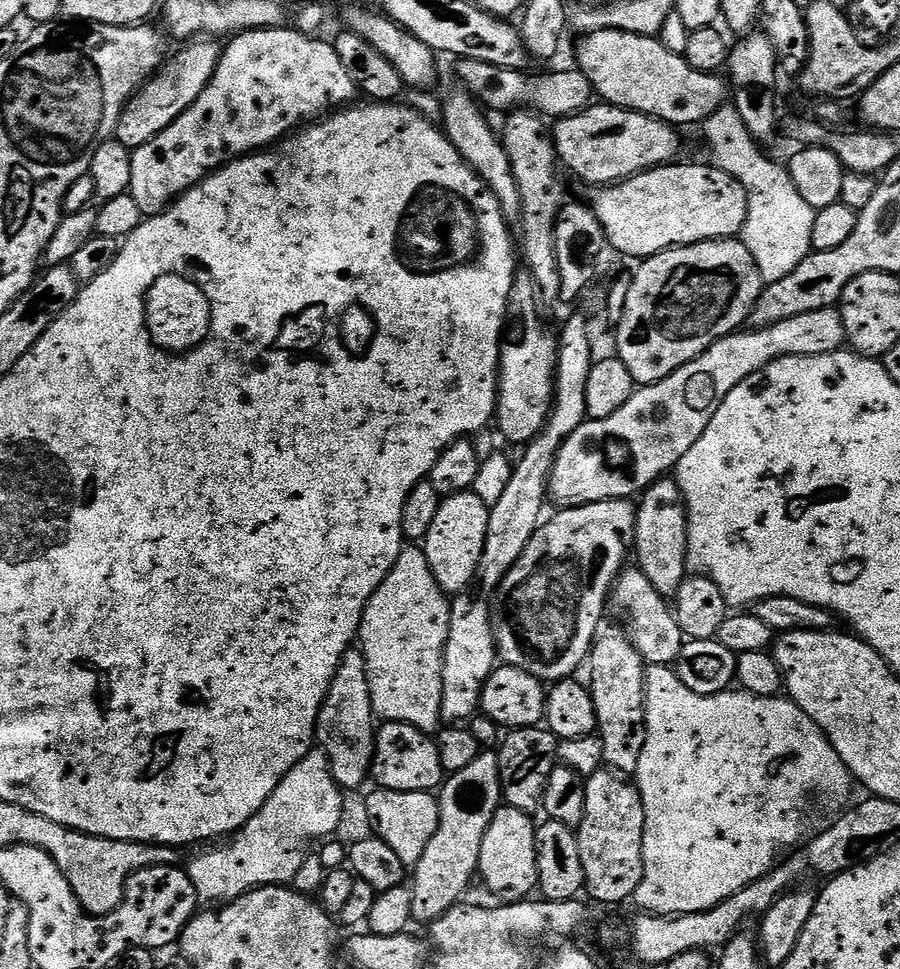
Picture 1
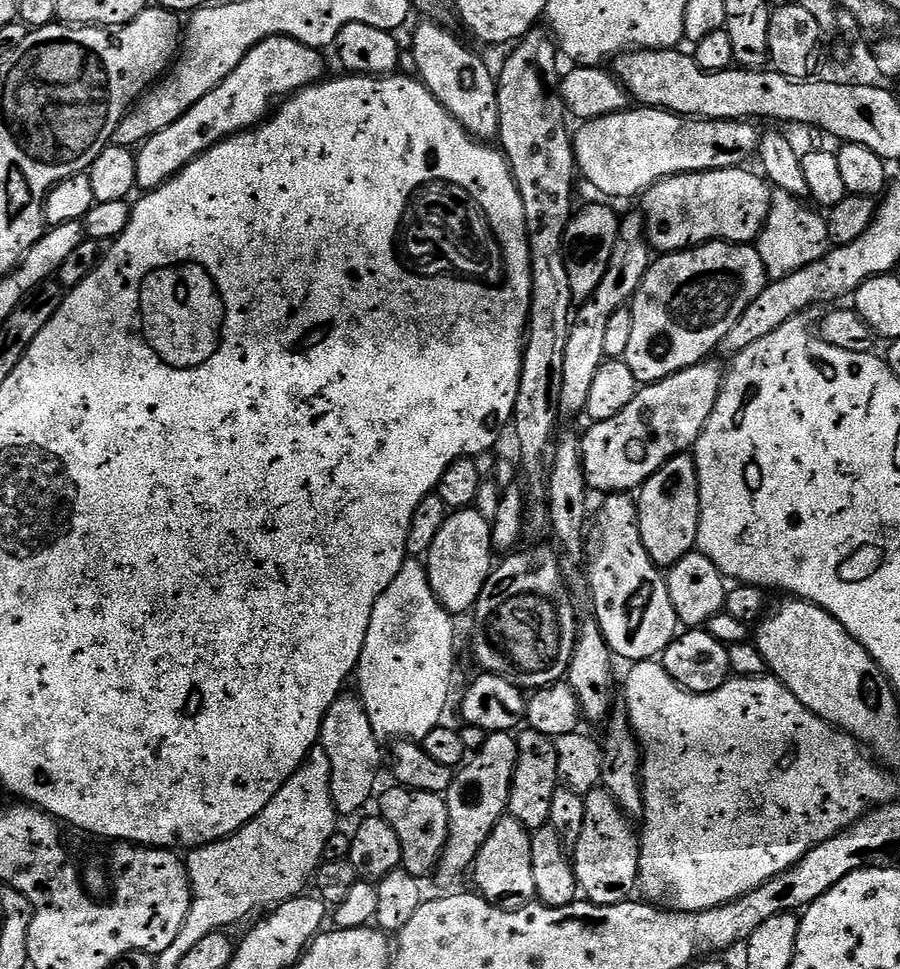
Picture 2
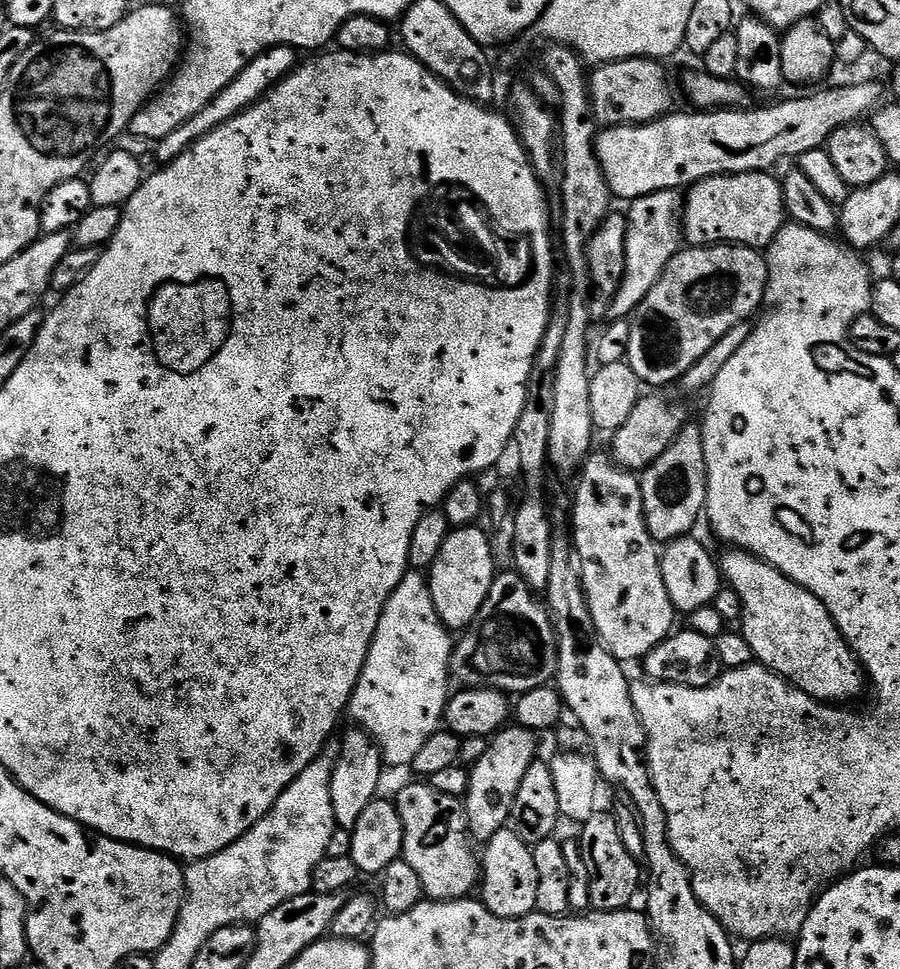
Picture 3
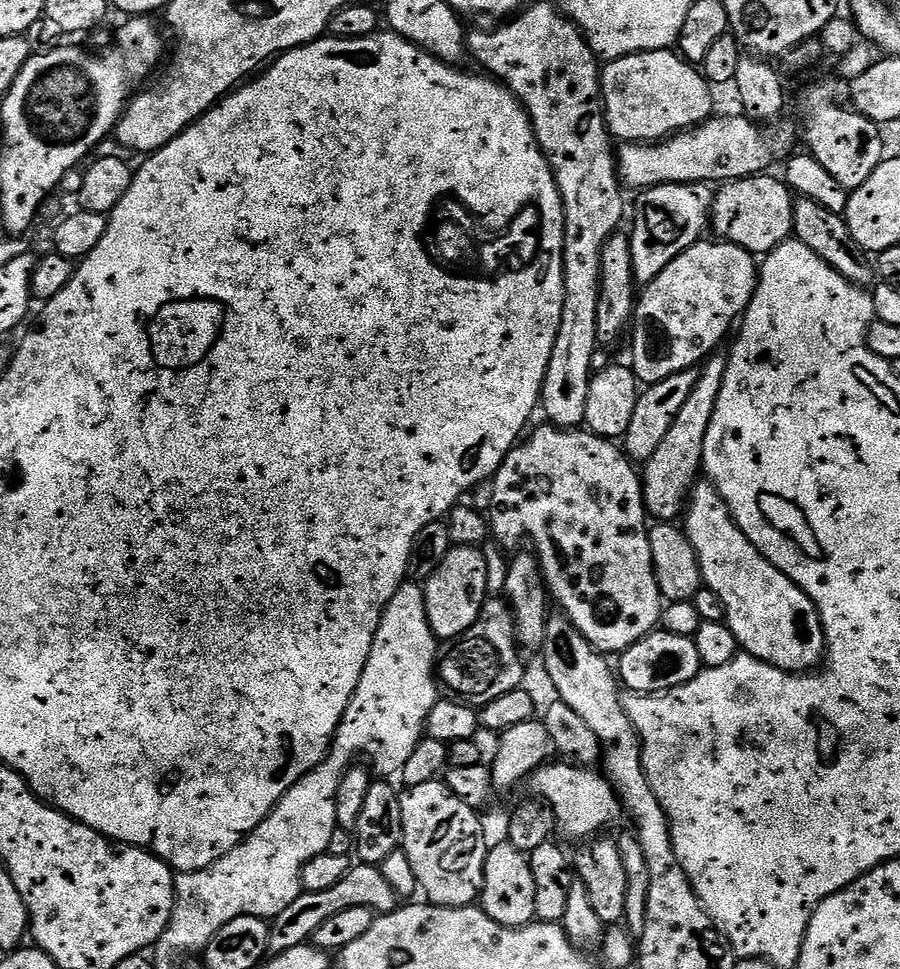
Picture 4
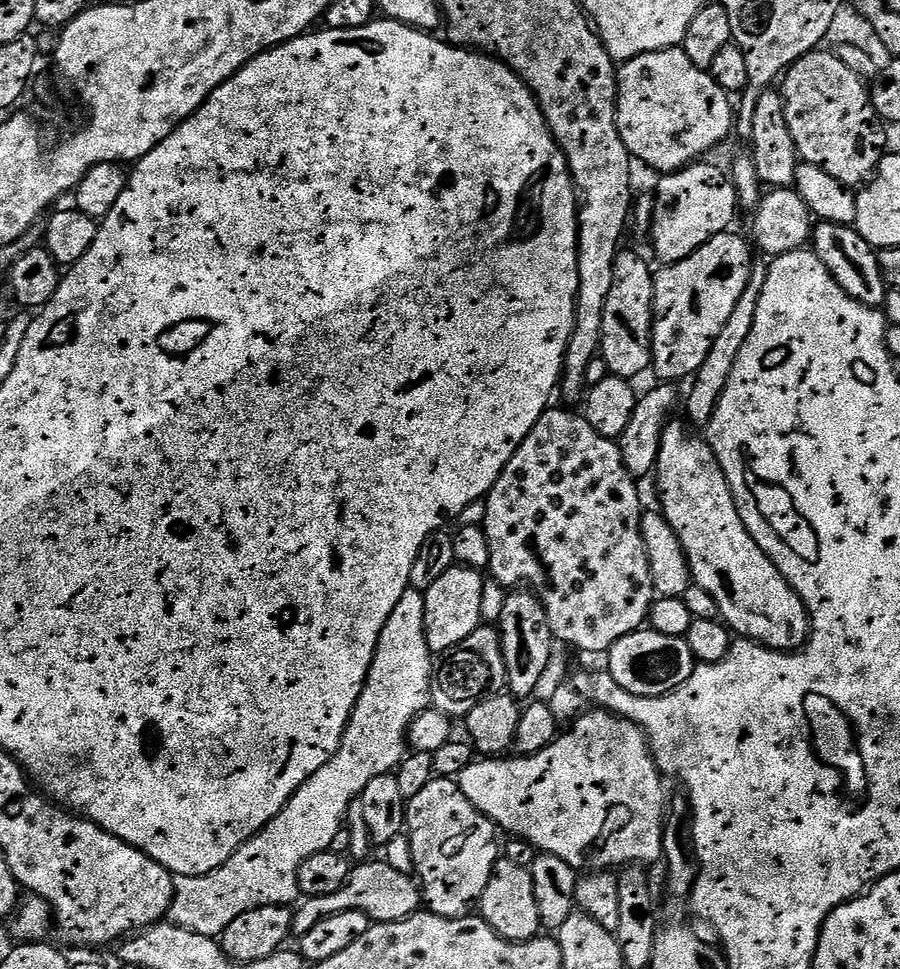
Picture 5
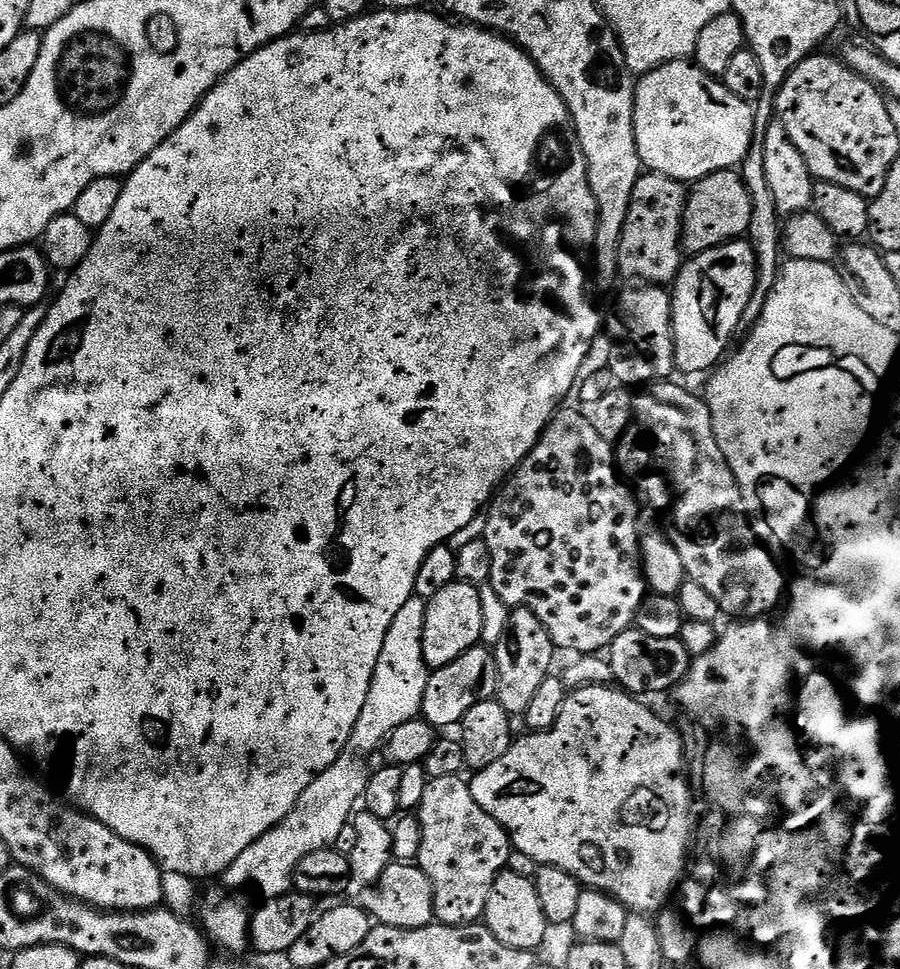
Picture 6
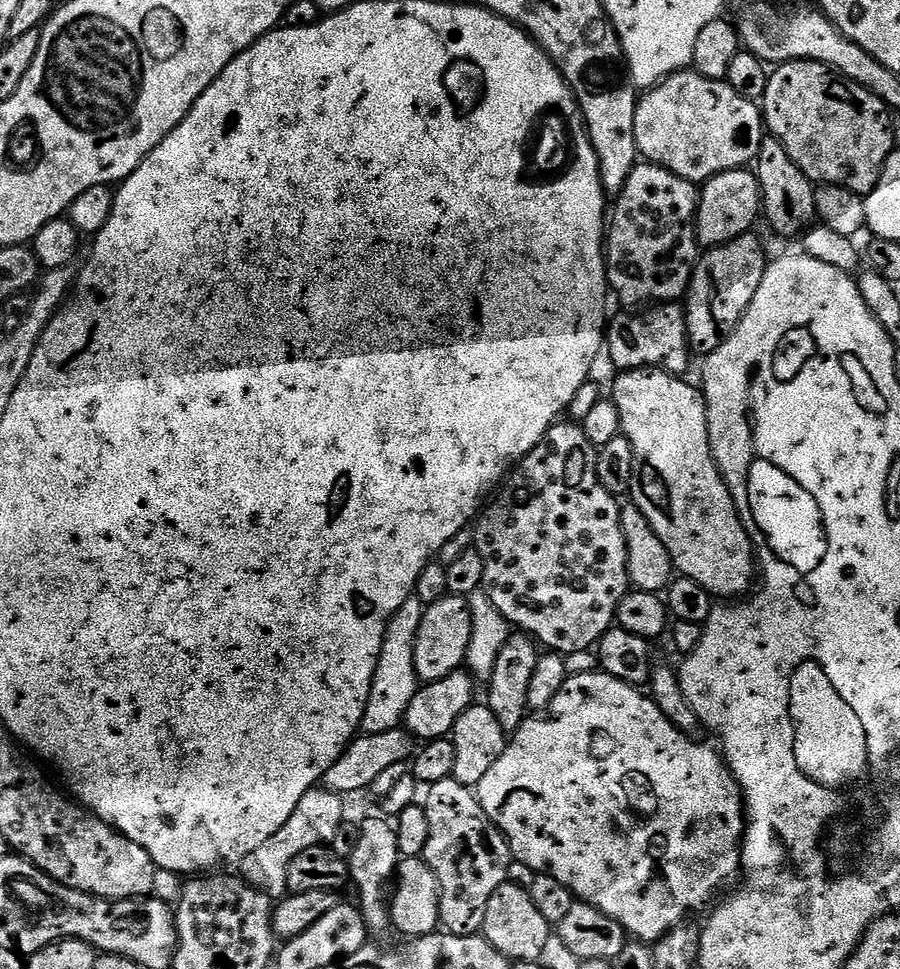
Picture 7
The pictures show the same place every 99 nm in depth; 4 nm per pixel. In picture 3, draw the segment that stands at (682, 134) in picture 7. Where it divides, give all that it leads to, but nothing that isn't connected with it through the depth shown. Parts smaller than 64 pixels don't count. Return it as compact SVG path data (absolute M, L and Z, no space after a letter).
M647 58L615 60L613 64L599 65L588 81L588 96L592 99L592 115L596 117L597 125L617 128L619 124L649 124L669 115L676 96L664 66L659 60Z

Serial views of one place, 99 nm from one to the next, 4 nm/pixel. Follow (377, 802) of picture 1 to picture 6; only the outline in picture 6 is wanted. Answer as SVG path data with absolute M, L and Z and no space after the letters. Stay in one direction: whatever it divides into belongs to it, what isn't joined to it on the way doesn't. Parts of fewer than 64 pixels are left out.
M460 776L429 780L422 794L418 819L421 830L418 867L432 883L433 917L439 923L450 926L477 923L486 910L486 898L490 894L490 886L494 886L496 877L507 869L507 859L514 850L508 832L497 820L490 818L490 814L486 814L486 810L482 810L478 802L474 802L469 781Z

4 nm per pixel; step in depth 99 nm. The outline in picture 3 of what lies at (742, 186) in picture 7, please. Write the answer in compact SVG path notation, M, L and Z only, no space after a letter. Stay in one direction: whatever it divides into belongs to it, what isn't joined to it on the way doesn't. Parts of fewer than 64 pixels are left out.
M675 191L655 192L654 194L646 194L627 205L628 229L626 230L626 248L624 250L624 272L620 276L620 285L607 311L607 315L612 320L623 320L631 317L632 313L636 311L636 307L646 298L646 294L650 294L650 290L654 290L654 286L666 270L666 266L673 260L677 252L681 251L682 220L678 215L678 196L677 200L676 196Z

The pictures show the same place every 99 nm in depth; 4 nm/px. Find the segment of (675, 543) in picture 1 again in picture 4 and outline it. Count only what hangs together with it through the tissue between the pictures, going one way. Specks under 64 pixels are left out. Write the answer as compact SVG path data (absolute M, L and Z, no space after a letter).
M716 352L705 359L699 371L699 380L678 416L674 418L674 425L670 426L670 431L663 438L658 450L645 461L641 479L645 511L657 521L675 521L685 511L703 467L706 432L709 430L710 418L713 417L727 369L725 353Z

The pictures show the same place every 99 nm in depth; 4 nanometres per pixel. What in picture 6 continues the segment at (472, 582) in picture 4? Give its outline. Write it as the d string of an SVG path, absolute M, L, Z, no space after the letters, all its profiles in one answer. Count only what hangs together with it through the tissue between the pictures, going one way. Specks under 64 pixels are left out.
M453 582L442 586L438 594L426 601L426 622L422 630L422 654L429 669L444 668L454 658L481 643L480 635L486 632L486 607L480 601L481 589L474 584Z

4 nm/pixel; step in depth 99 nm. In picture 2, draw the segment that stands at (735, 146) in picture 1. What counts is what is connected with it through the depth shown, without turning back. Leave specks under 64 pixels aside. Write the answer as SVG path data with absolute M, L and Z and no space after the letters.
M773 191L772 208L758 237L758 251L769 277L779 278L827 257L830 251L828 222L815 207L812 208L807 208L795 196Z

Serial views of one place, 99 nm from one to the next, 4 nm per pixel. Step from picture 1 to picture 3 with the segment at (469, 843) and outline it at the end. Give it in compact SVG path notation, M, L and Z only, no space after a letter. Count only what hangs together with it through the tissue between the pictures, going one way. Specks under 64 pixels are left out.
M508 726L495 733L488 740L488 749L476 764L471 765L468 772L468 791L462 797L464 814L468 819L468 835L476 842L487 842L498 830L508 823L511 806L522 780L526 777L533 762L537 761L537 733L529 728Z

